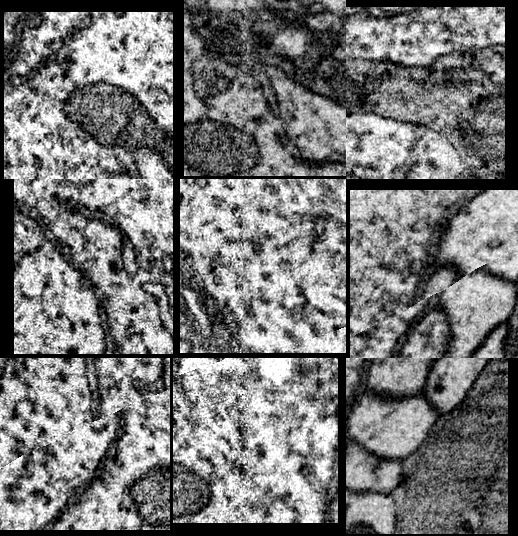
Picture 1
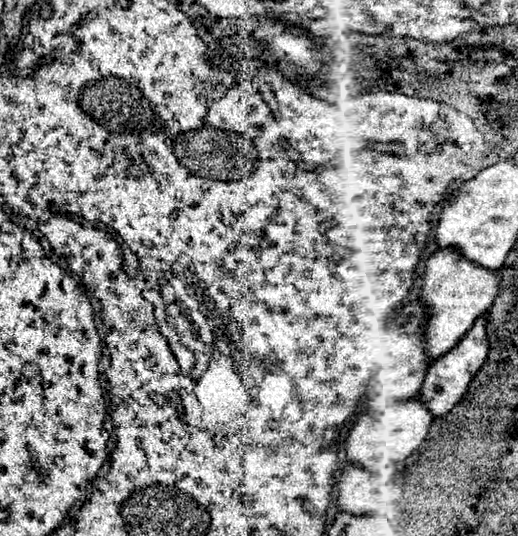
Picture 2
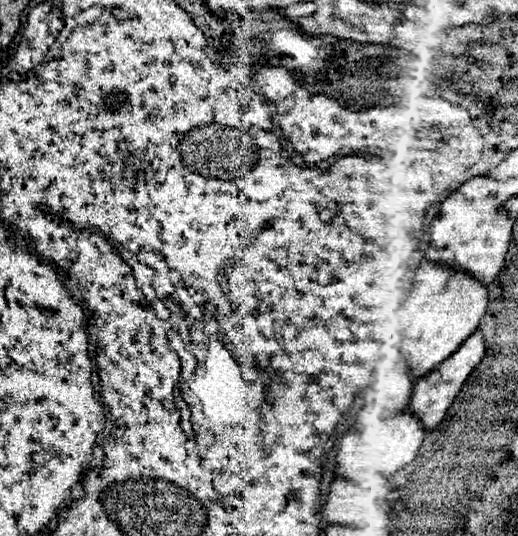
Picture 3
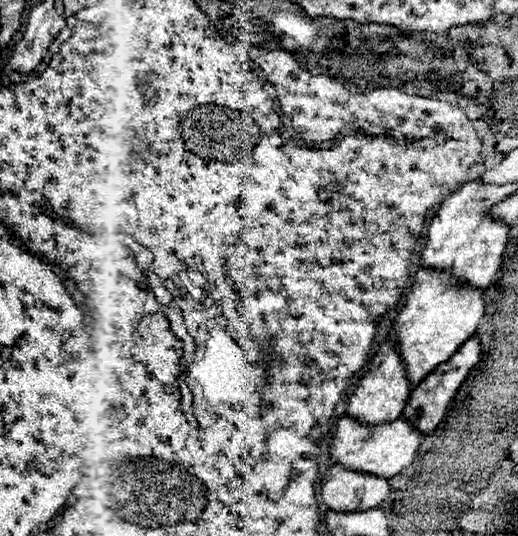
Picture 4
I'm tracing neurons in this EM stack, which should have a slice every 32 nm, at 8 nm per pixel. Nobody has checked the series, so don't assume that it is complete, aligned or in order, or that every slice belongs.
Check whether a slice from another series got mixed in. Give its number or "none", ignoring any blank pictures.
none

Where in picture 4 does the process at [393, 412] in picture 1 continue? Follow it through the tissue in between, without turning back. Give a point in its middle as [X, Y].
[384, 450]

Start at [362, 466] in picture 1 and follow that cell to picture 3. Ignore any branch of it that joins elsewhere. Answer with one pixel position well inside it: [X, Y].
[353, 506]

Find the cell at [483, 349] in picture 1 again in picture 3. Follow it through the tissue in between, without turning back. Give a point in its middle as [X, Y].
[434, 395]

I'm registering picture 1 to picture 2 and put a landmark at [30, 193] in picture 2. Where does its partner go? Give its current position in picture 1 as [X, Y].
[32, 186]

